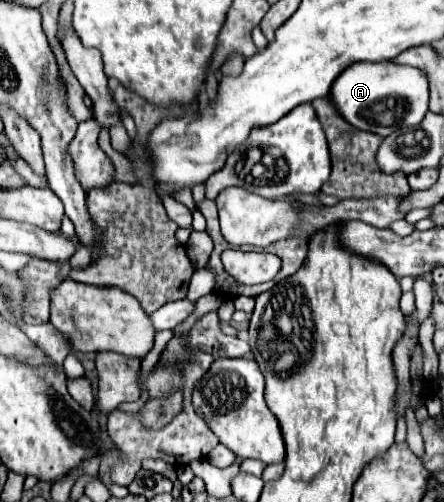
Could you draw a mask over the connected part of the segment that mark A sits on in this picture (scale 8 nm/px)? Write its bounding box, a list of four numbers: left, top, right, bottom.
[328,61,428,137]

